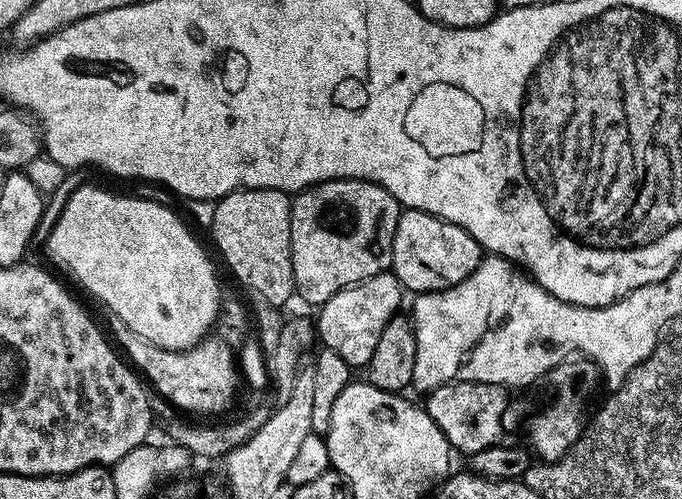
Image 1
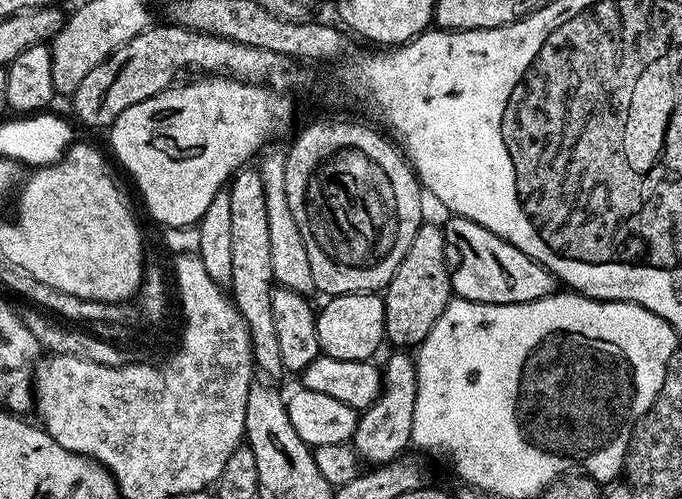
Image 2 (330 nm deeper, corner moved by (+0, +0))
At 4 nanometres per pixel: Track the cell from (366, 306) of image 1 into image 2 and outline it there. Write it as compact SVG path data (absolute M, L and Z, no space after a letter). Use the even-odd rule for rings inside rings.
M355 292L354 294L342 294L341 296L333 296L323 301L324 309L321 307L316 314L316 329L318 330L318 342L320 343L320 351L330 358L338 358L342 362L354 362L355 360L372 360L375 352L379 350L380 343L385 343L384 334L384 298L383 295L374 292Z

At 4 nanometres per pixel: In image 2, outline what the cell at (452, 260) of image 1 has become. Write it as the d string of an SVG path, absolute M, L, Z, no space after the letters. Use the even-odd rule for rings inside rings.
M449 215L447 217L448 221L443 221L442 227L444 230L444 243L453 253L456 252L460 255L460 265L455 265L454 271L452 272L452 291L455 293L459 299L469 300L470 302L478 302L479 304L525 304L526 302L534 302L535 300L541 300L547 296L553 295L557 291L558 281L539 260L530 258L526 254L522 254L522 250L518 250L518 246L514 246L510 242L506 242L502 238L498 238L498 234L494 234L490 229L484 228L478 222L474 222L470 218L465 216L454 216Z

